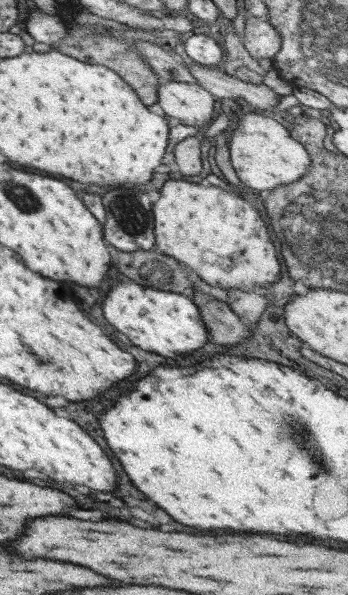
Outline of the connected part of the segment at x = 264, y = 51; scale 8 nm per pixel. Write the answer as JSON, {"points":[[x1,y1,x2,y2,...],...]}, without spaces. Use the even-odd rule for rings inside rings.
{"points":[[249,16,245,19,243,45,255,59,270,58,273,60,280,49,281,36,268,20]]}

